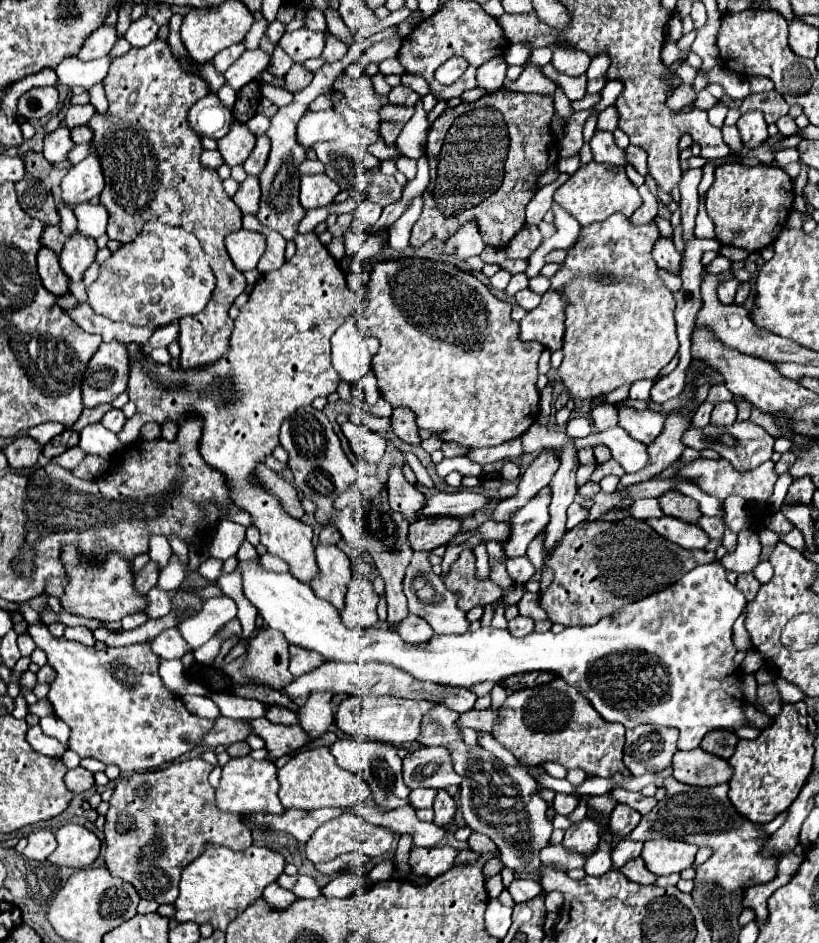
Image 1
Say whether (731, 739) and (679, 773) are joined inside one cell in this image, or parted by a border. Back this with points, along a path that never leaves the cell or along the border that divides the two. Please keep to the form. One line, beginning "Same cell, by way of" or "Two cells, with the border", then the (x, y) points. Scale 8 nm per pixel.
Two cells, with the border (700, 748), (707, 751), (707, 753), (717, 755), (717, 757), (720, 757), (721, 759), (728, 760)

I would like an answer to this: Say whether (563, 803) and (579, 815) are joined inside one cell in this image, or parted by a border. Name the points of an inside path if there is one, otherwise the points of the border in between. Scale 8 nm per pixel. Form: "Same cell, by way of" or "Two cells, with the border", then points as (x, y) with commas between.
Two cells, with the border (567, 817), (577, 808), (577, 806), (580, 803), (579, 799)

